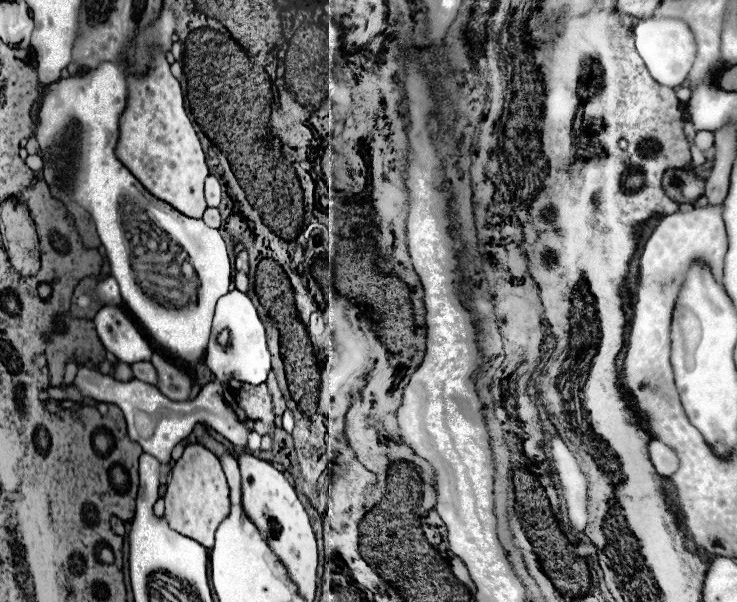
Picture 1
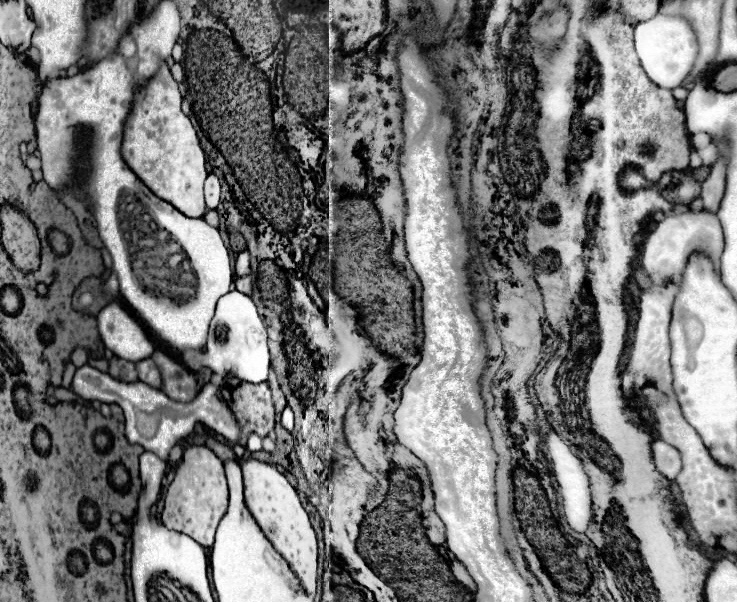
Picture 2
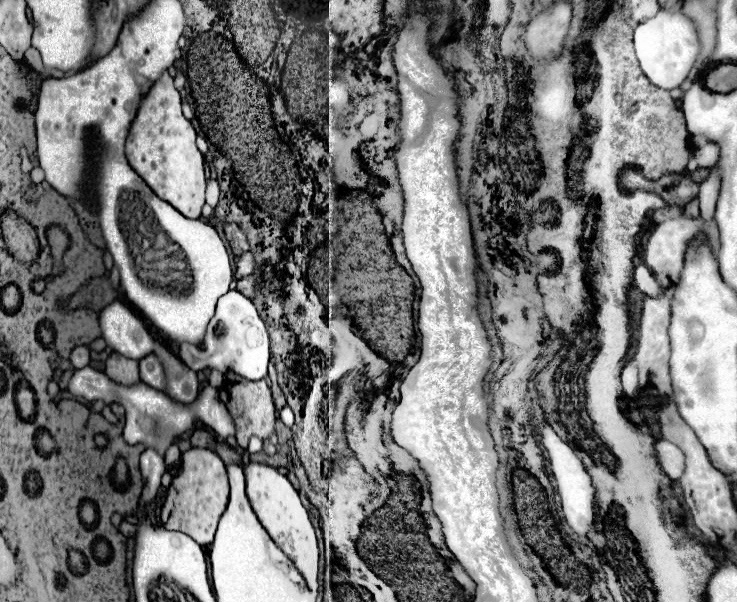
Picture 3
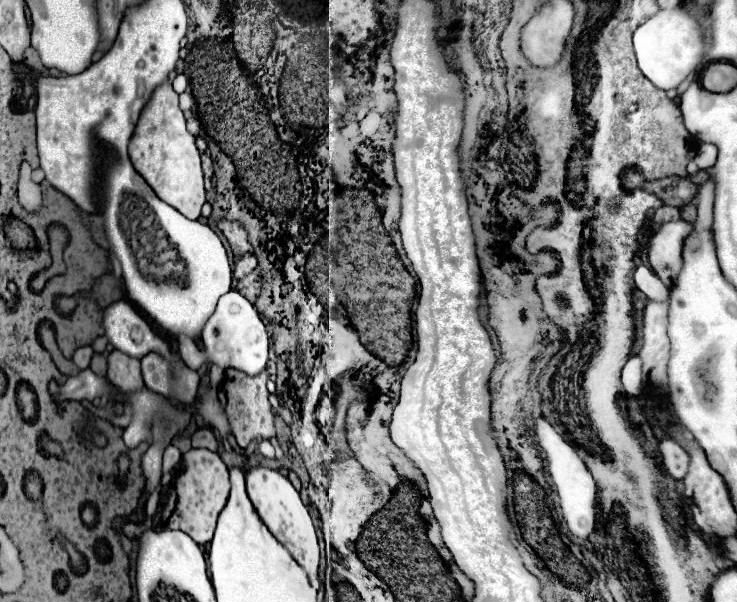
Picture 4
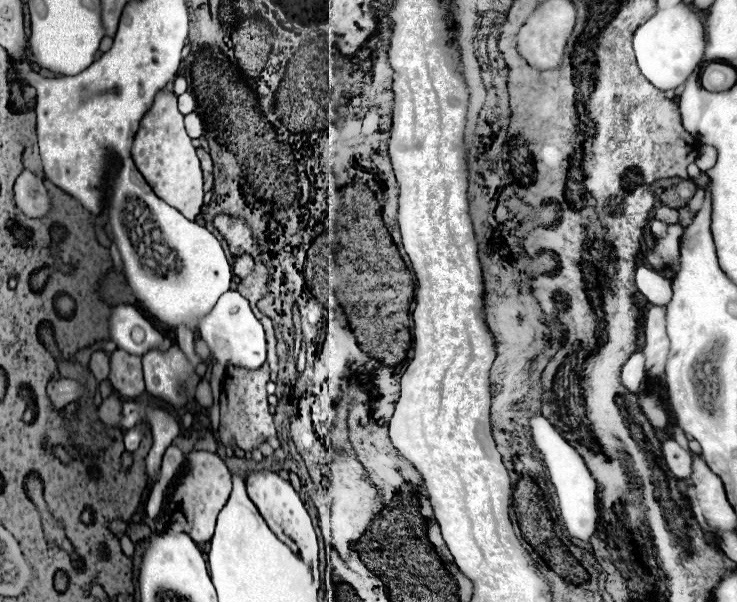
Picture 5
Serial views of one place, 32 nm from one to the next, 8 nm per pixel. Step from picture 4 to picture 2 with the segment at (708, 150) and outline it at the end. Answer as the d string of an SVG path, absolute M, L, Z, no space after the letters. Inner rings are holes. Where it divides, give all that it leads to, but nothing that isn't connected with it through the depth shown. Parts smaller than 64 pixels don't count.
M708 144L706 148L698 150L698 154L702 158L702 166L712 166L718 160L718 148L716 148L716 144Z

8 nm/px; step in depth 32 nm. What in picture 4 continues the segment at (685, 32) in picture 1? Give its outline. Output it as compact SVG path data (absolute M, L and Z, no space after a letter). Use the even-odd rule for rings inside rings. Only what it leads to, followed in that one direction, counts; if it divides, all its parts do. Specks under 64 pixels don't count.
M682 4L672 10L660 10L652 18L648 18L642 26L636 28L634 50L636 50L636 58L638 58L638 66L642 74L656 88L672 90L688 78L688 74L698 66L704 54L702 28L698 20L686 12Z

